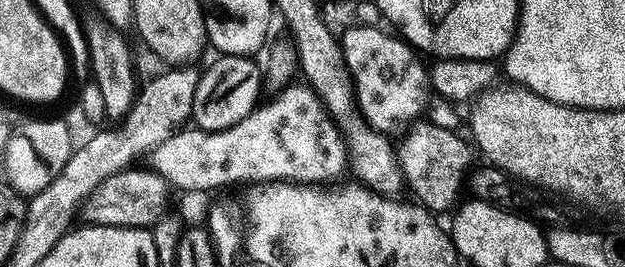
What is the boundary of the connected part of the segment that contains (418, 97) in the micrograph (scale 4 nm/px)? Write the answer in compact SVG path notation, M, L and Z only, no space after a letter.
M366 22L360 24L359 28L341 33L342 57L352 86L354 82L354 96L362 111L361 119L376 132L393 134L405 124L413 125L419 119L417 116L431 107L430 73L427 65L418 61L419 53L405 40L386 32L378 36L377 30L370 28L374 26Z

